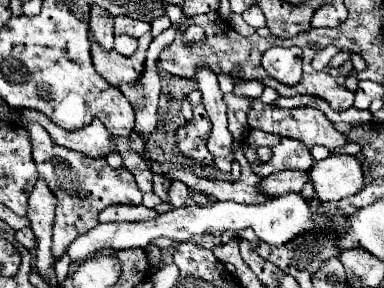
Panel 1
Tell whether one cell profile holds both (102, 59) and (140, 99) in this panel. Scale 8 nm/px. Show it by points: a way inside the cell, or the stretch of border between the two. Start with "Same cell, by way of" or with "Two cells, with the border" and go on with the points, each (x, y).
Two cells, with the border (120, 89), (123, 83), (135, 84), (142, 78), (146, 54), (153, 37)

